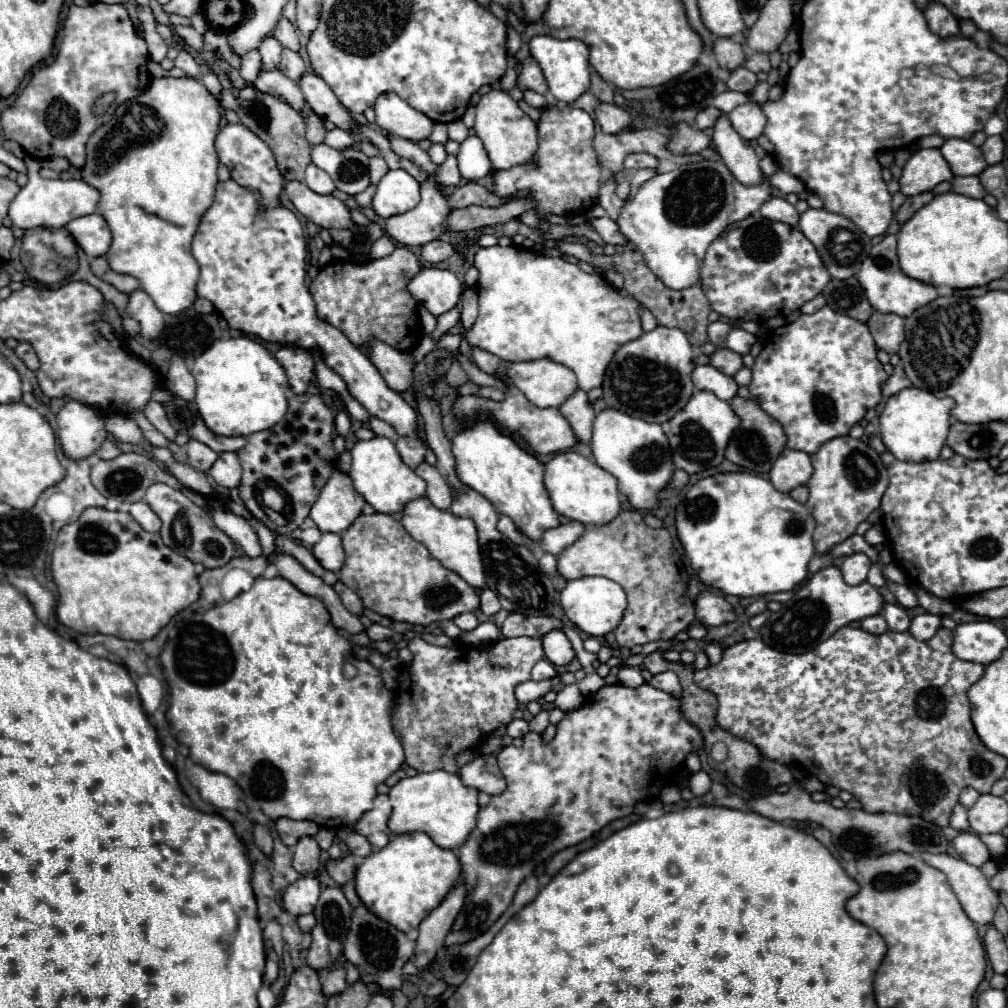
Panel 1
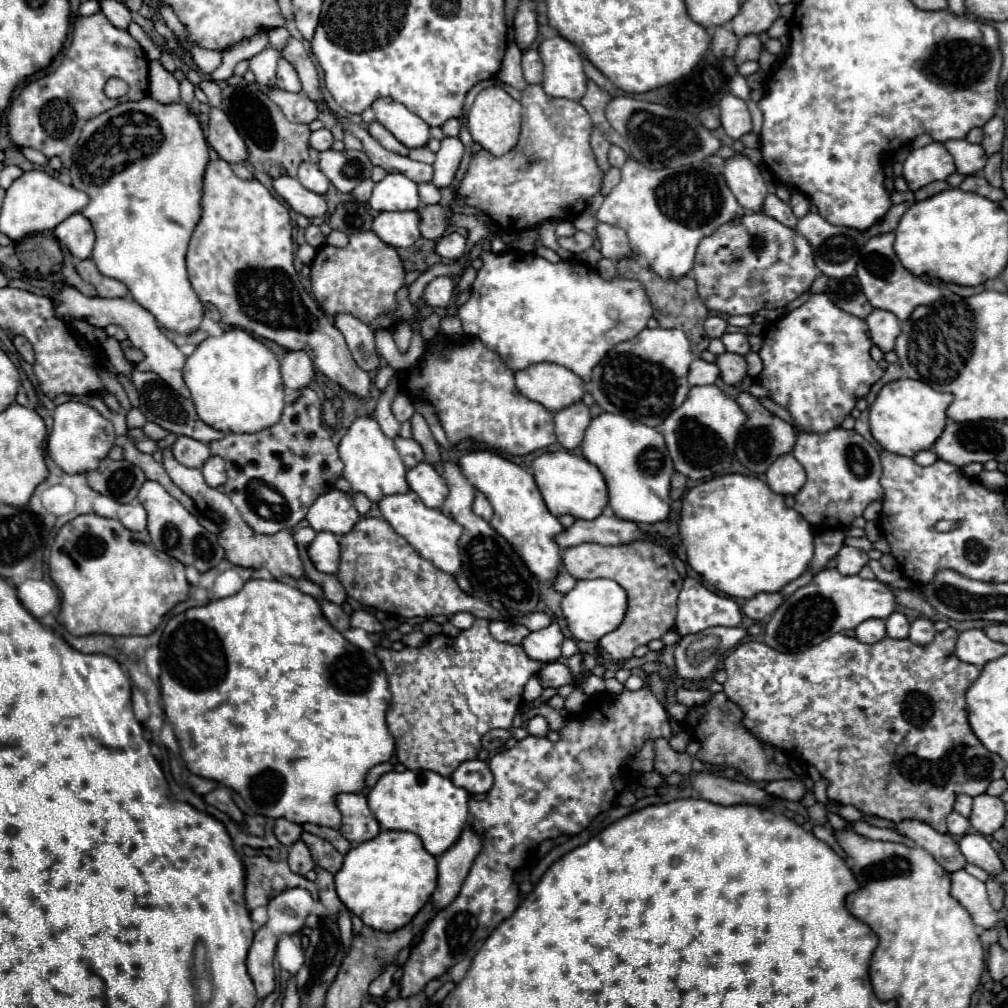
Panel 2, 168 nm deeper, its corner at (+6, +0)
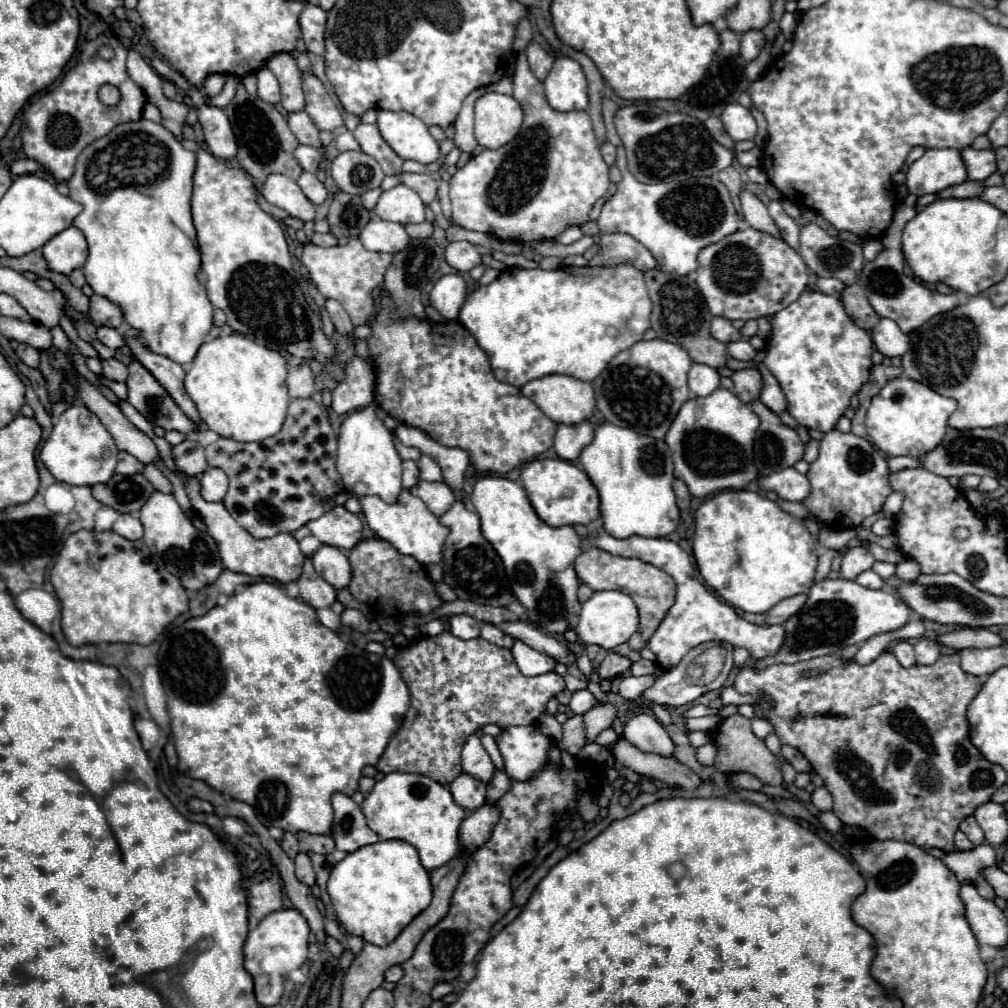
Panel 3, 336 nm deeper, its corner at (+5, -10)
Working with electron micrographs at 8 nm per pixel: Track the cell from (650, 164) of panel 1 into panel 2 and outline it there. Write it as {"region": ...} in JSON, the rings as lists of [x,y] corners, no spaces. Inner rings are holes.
{"region":[[[612,145],[610,151],[608,151],[608,163],[610,163],[612,167],[622,167],[624,161],[626,161],[626,153],[624,153],[620,147]]]}

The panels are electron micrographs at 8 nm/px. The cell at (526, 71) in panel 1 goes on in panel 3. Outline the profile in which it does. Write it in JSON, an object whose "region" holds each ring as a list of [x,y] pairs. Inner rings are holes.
{"region":[[[531,41],[529,45],[527,45],[527,59],[529,59],[529,67],[531,67],[531,71],[533,71],[533,75],[539,79],[539,81],[543,81],[545,77],[547,77],[547,73],[549,73],[549,69],[551,69],[551,63],[553,63],[553,55],[551,53],[547,53],[541,45],[537,45],[535,41]]]}

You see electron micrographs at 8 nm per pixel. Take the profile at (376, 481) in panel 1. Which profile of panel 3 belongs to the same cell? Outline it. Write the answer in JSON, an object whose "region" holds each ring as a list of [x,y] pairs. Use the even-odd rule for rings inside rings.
{"region":[[[377,403],[351,413],[339,433],[339,451],[337,451],[337,471],[345,483],[345,489],[357,497],[377,495],[385,503],[397,503],[401,485],[401,457],[395,451],[391,431],[377,417]]]}

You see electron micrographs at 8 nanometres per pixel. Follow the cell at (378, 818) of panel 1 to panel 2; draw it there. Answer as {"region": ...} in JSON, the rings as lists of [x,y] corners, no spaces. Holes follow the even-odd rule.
{"region":[[[340,793],[334,797],[340,813],[342,813],[342,827],[340,833],[352,843],[364,843],[374,839],[380,833],[380,825],[368,809],[366,797],[358,793]]]}

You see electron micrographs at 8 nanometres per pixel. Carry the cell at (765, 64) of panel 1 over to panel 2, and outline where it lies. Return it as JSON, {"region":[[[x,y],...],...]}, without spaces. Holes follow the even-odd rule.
{"region":[[[746,35],[738,43],[738,51],[734,55],[734,61],[736,61],[736,65],[740,65],[744,61],[750,61],[750,59],[756,61],[760,51],[762,51],[762,43],[760,43],[758,35]]]}

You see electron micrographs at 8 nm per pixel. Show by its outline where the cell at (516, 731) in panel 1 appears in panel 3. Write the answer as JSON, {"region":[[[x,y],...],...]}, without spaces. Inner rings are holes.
{"region":[[[537,725],[507,727],[501,731],[497,745],[505,761],[505,773],[511,779],[529,779],[547,763],[551,739]]]}

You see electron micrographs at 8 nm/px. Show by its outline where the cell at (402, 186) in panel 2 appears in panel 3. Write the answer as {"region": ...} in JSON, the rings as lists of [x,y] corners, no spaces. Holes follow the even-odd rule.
{"region":[[[403,183],[383,191],[373,211],[385,221],[397,221],[403,225],[425,221],[425,203],[413,189]]]}

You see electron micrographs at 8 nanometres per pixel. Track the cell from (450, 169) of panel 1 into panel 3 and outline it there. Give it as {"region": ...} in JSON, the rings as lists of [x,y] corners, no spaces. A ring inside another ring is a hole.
{"region":[[[401,173],[401,181],[403,185],[411,187],[425,205],[429,205],[435,197],[433,197],[433,175],[431,173],[423,173],[423,175],[417,175],[417,173]]]}

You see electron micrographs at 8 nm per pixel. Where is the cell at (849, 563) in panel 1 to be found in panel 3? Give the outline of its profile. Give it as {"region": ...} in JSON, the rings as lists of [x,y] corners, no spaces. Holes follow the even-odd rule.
{"region":[[[853,547],[847,549],[841,561],[841,577],[843,579],[855,579],[859,573],[871,569],[875,563],[873,555],[865,547]]]}

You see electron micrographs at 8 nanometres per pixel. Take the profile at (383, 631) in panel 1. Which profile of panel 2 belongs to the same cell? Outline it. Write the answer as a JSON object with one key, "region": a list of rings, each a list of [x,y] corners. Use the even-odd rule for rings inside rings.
{"region":[[[354,611],[350,615],[350,625],[352,627],[360,627],[360,629],[364,629],[368,633],[380,633],[382,631],[380,621],[372,613],[368,613],[368,611]]]}

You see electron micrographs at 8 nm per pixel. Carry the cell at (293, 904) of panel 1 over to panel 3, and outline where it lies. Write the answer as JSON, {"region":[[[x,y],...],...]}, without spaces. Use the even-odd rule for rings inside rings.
{"region":[[[295,907],[279,909],[269,913],[245,941],[245,969],[251,973],[255,981],[255,997],[263,1007],[277,1005],[283,995],[283,977],[287,971],[301,967],[307,961],[307,937],[309,937],[309,923],[303,913]]]}

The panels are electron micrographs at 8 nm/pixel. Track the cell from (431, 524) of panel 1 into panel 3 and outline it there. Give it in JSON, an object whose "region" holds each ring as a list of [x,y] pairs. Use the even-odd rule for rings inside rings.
{"region":[[[403,489],[397,503],[385,503],[383,499],[373,497],[373,495],[359,497],[359,501],[367,517],[367,525],[379,539],[389,541],[399,553],[415,557],[421,565],[427,565],[427,567],[443,565],[443,547],[445,547],[449,529],[443,527],[435,515],[431,515],[431,511],[425,507],[425,503],[419,497]]]}

